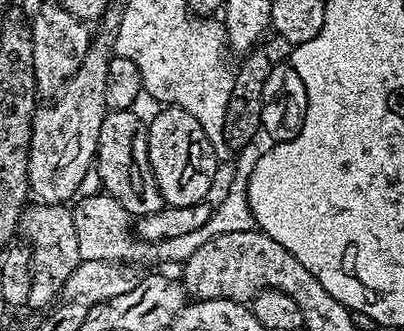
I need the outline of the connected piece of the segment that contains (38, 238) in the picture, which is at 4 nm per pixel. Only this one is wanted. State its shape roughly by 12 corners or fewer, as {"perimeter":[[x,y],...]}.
{"perimeter":[[29,205],[19,233],[31,247],[27,305],[60,298],[81,259],[72,210]]}

